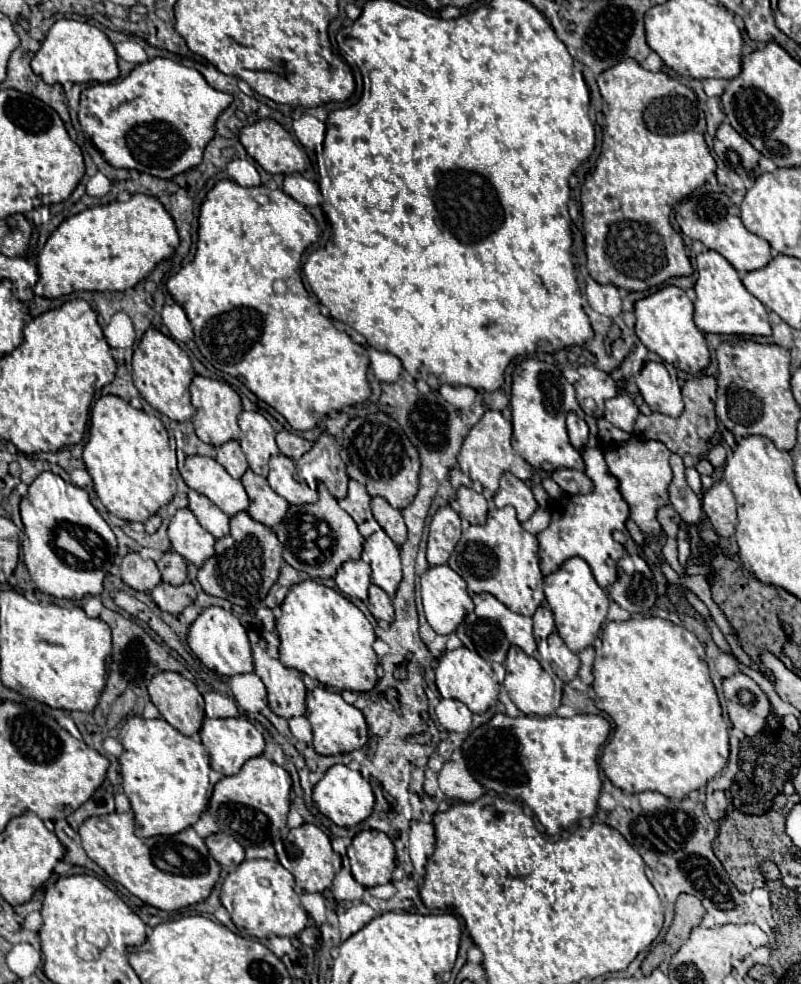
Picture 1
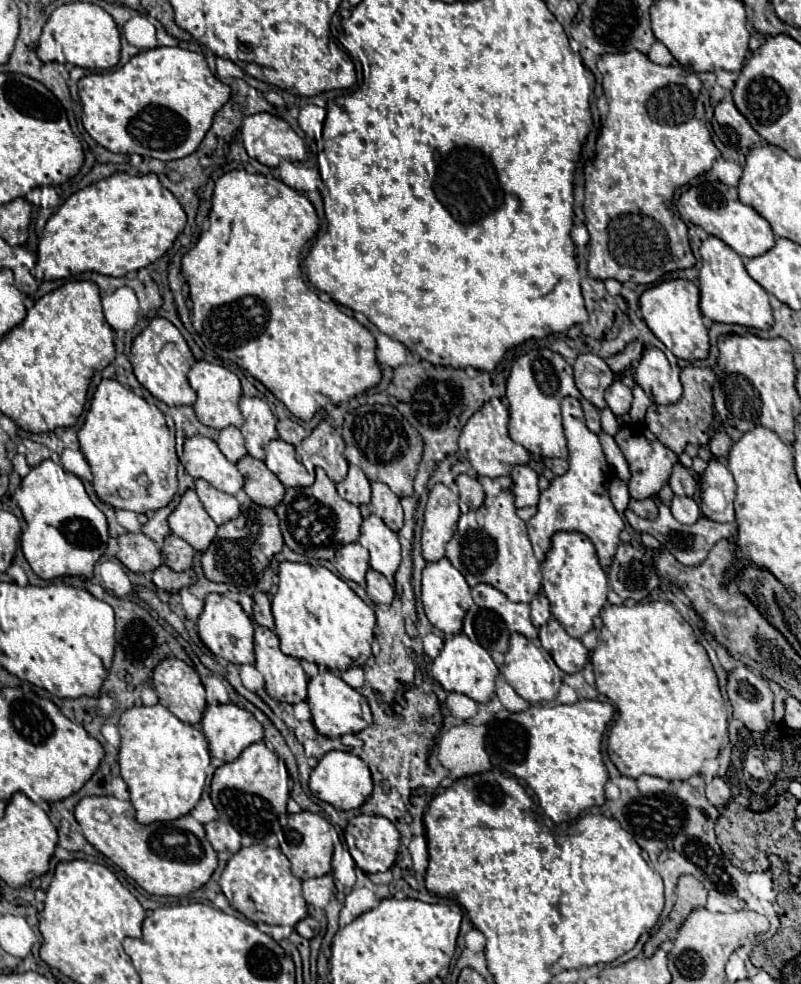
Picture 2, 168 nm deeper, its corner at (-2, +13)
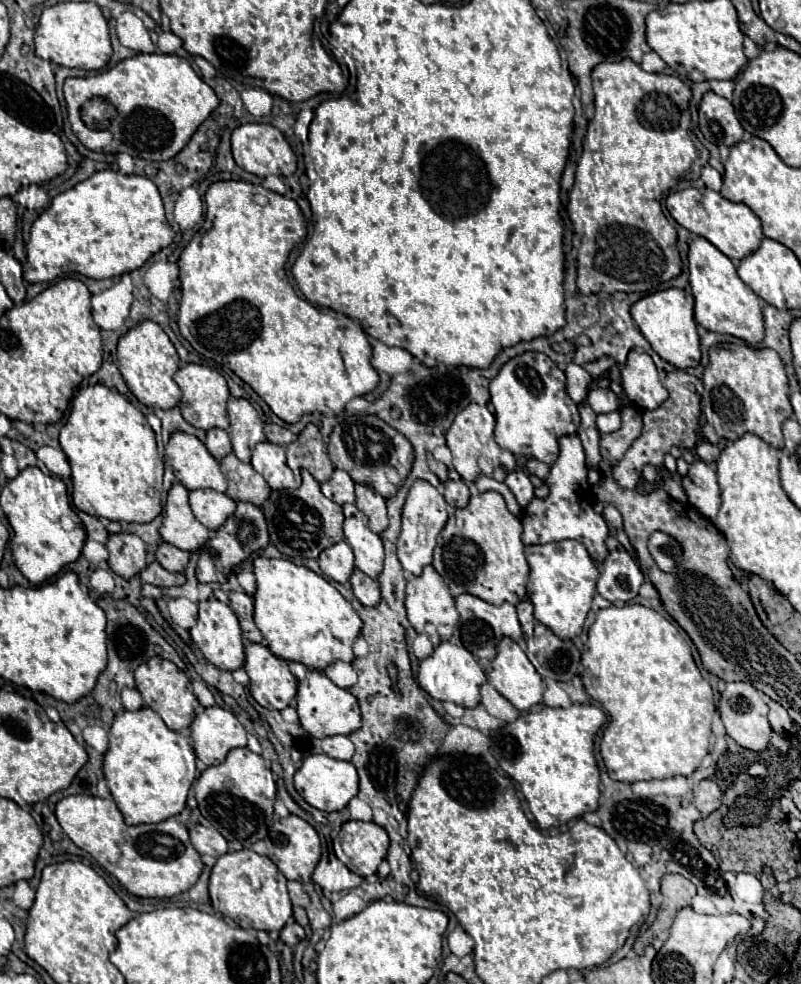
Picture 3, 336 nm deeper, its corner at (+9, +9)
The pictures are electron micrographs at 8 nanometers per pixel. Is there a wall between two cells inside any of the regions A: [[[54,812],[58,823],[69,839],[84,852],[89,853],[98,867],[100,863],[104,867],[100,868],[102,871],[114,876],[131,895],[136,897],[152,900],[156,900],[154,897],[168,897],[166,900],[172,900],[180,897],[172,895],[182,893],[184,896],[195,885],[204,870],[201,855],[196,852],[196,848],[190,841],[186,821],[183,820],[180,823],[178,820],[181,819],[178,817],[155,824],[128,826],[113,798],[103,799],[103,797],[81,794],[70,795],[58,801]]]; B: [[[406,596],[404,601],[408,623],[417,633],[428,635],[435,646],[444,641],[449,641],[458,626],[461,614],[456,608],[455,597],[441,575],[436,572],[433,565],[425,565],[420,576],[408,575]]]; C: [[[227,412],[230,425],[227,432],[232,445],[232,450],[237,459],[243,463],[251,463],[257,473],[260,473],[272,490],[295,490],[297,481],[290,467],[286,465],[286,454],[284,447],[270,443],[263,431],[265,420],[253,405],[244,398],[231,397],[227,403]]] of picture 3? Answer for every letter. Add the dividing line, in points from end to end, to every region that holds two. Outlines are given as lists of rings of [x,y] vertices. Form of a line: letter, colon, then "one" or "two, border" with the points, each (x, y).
A: one
B: one
C: two, border (266, 440), (259, 442), (252, 449), (251, 462)

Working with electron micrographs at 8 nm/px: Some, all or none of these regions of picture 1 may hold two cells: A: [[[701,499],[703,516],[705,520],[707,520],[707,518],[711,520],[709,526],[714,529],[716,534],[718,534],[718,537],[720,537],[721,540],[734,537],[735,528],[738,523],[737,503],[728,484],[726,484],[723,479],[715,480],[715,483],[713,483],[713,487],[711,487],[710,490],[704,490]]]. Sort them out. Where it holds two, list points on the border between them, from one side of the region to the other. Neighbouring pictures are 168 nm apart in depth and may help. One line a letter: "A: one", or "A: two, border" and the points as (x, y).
A: one

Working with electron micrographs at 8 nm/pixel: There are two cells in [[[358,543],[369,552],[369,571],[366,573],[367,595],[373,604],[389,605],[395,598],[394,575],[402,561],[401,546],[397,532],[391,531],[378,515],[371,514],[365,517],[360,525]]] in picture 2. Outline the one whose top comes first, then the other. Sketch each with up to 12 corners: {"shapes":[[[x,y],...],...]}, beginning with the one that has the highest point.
{"shapes":[[[365,517],[358,543],[369,565],[394,584],[402,561],[397,532]],[[371,568],[364,589],[373,604],[389,605],[394,584]]]}

